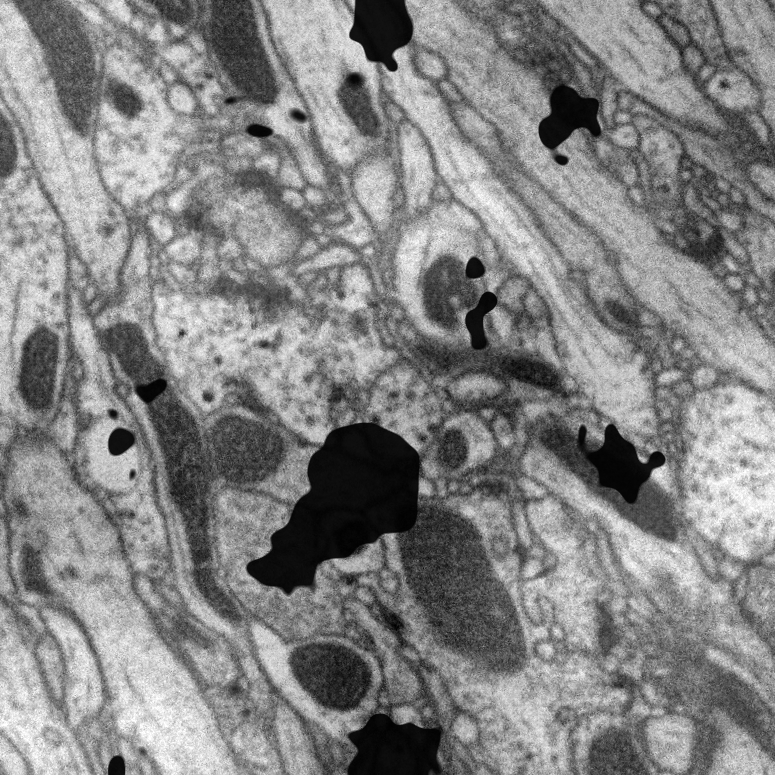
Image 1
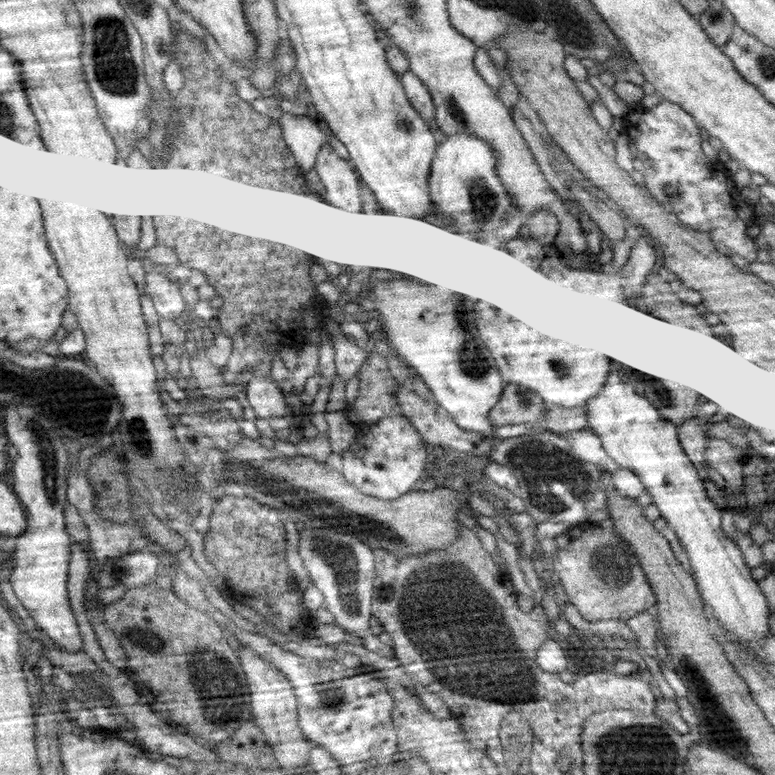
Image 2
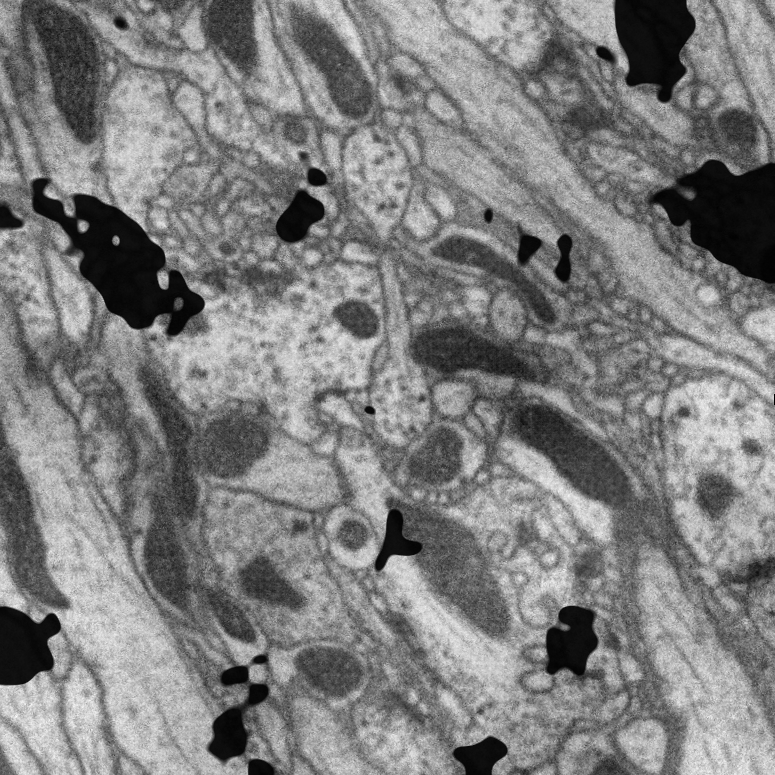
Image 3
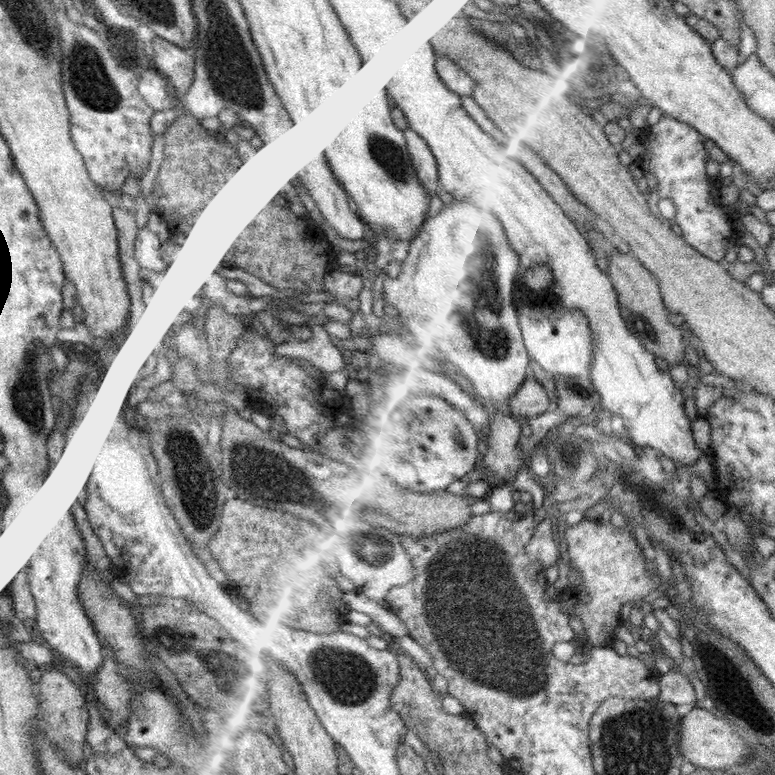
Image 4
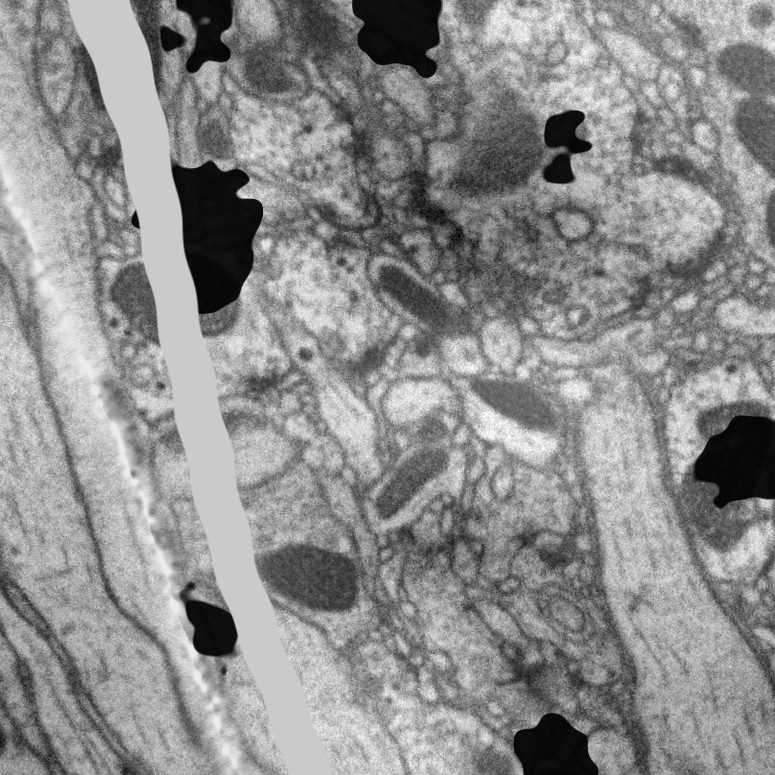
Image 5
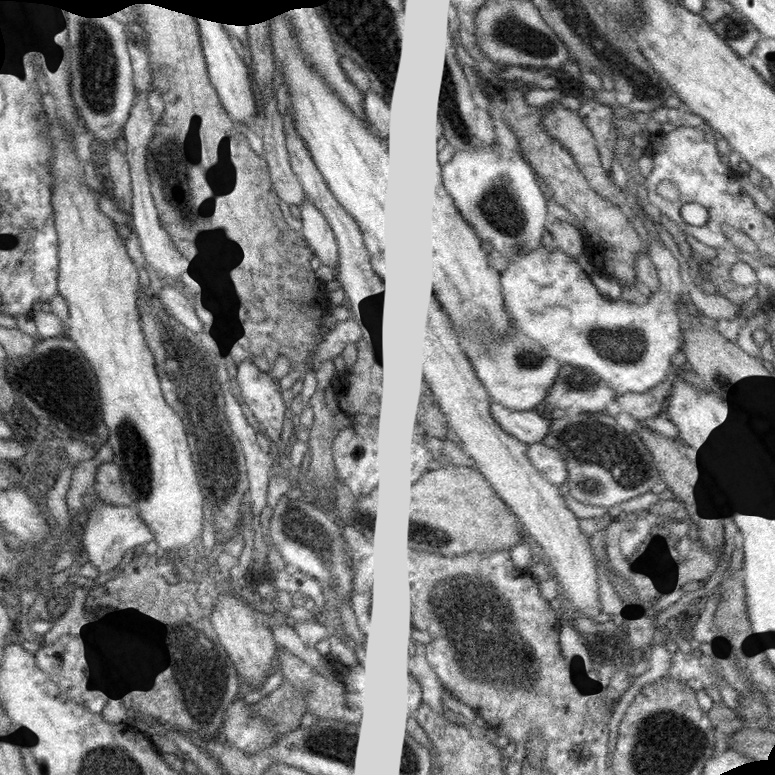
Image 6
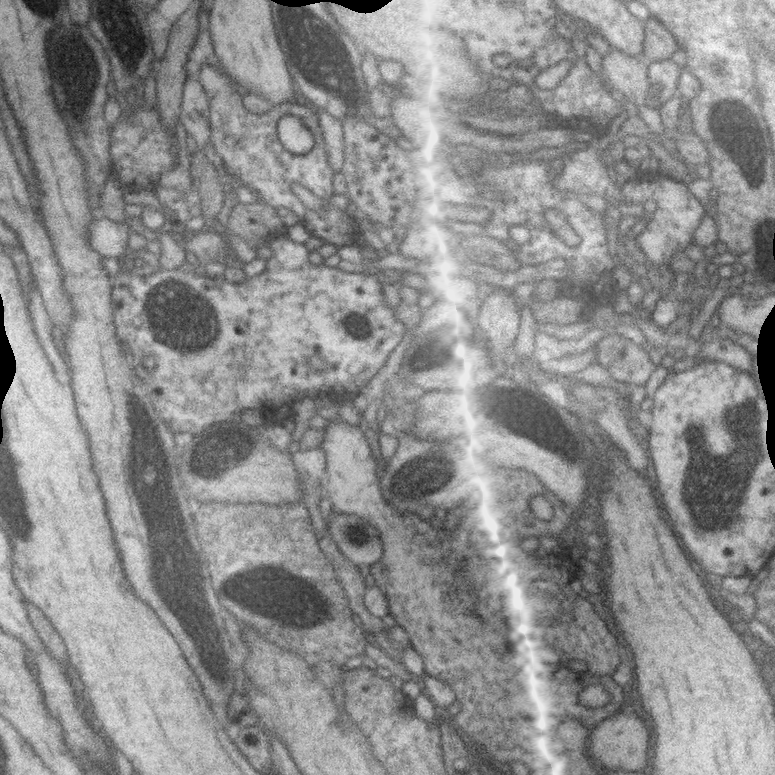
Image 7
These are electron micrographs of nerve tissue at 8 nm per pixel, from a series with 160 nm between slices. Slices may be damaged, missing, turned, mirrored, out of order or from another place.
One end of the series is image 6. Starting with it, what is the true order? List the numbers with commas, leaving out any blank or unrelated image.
6, 2, 4, 1, 3, 7, 5

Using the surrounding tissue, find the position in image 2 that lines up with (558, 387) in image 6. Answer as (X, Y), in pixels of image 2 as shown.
(515, 406)

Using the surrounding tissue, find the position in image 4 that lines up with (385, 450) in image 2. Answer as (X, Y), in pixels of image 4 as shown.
(424, 447)

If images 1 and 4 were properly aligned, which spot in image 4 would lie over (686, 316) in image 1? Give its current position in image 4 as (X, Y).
(692, 311)

